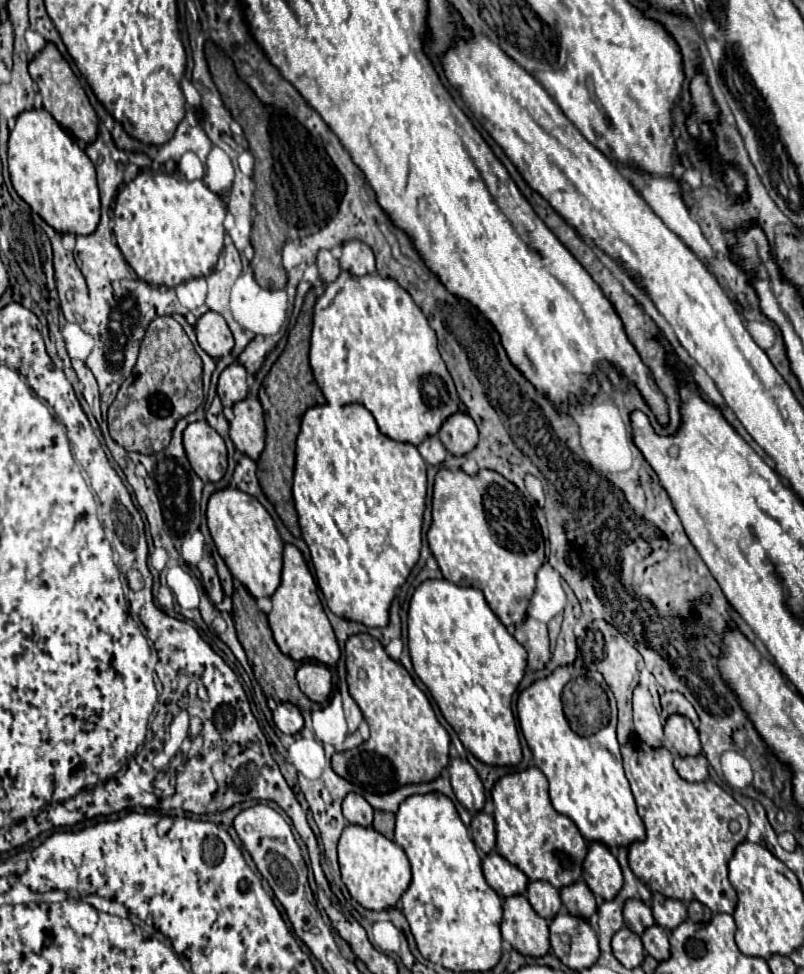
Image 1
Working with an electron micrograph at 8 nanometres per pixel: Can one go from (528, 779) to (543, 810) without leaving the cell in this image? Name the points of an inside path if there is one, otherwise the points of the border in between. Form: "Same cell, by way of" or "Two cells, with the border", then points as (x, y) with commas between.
Same cell, by way of (542, 810)

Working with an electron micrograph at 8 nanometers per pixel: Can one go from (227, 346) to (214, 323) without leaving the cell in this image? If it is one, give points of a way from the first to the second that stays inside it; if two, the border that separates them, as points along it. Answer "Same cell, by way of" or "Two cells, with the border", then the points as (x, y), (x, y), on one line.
Same cell, by way of (226, 345)

